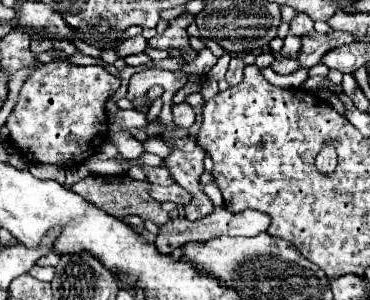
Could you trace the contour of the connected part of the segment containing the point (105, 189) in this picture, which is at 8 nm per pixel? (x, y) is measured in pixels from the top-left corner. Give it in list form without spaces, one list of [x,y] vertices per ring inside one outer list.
[[[88,176],[84,180],[80,180],[78,184],[74,186],[68,186],[72,188],[76,194],[80,194],[84,200],[88,200],[90,204],[102,208],[104,212],[116,216],[116,218],[124,218],[128,214],[136,214],[140,216],[142,220],[152,220],[156,222],[158,226],[164,226],[170,218],[168,218],[168,212],[164,212],[160,208],[160,202],[156,202],[154,198],[150,198],[148,194],[148,182],[138,182],[138,180],[128,180],[126,176]]]

